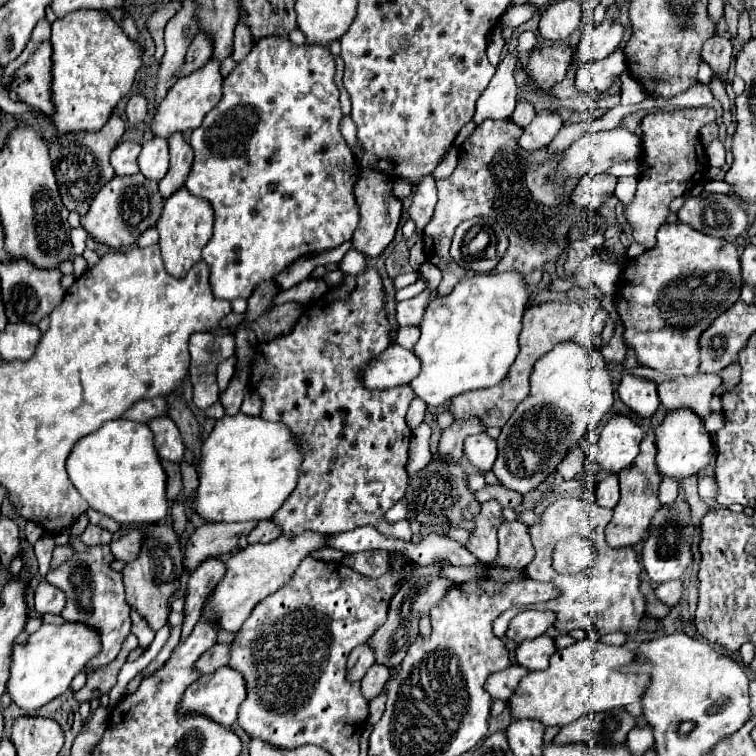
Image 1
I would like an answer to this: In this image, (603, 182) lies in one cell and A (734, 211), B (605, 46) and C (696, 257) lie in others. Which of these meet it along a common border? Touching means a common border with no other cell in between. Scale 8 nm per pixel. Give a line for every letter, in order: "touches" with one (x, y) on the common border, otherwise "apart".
A: apart
B: apart
C: apart

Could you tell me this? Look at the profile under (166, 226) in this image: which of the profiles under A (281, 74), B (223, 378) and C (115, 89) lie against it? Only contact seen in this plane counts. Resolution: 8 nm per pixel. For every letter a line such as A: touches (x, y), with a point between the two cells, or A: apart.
A: touches (213, 213)
B: apart
C: apart

